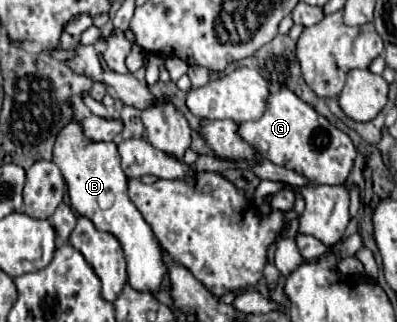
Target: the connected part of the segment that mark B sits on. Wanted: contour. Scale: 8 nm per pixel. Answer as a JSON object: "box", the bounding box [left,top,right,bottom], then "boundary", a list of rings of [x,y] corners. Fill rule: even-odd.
{"box":[54,121,168,293],"boundary":[[[72,121],[60,131],[56,139],[54,163],[64,175],[74,211],[78,211],[78,215],[88,217],[98,231],[108,231],[120,241],[128,263],[128,285],[136,291],[158,293],[168,273],[168,267],[164,263],[164,247],[160,245],[150,225],[144,221],[144,217],[128,197],[128,177],[120,169],[116,143],[94,143],[86,139],[80,121]]]}

